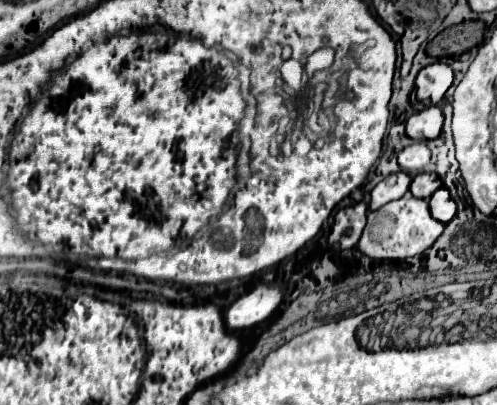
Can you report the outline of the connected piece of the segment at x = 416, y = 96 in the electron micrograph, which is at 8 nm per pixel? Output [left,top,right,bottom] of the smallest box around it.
[412,64,454,110]

